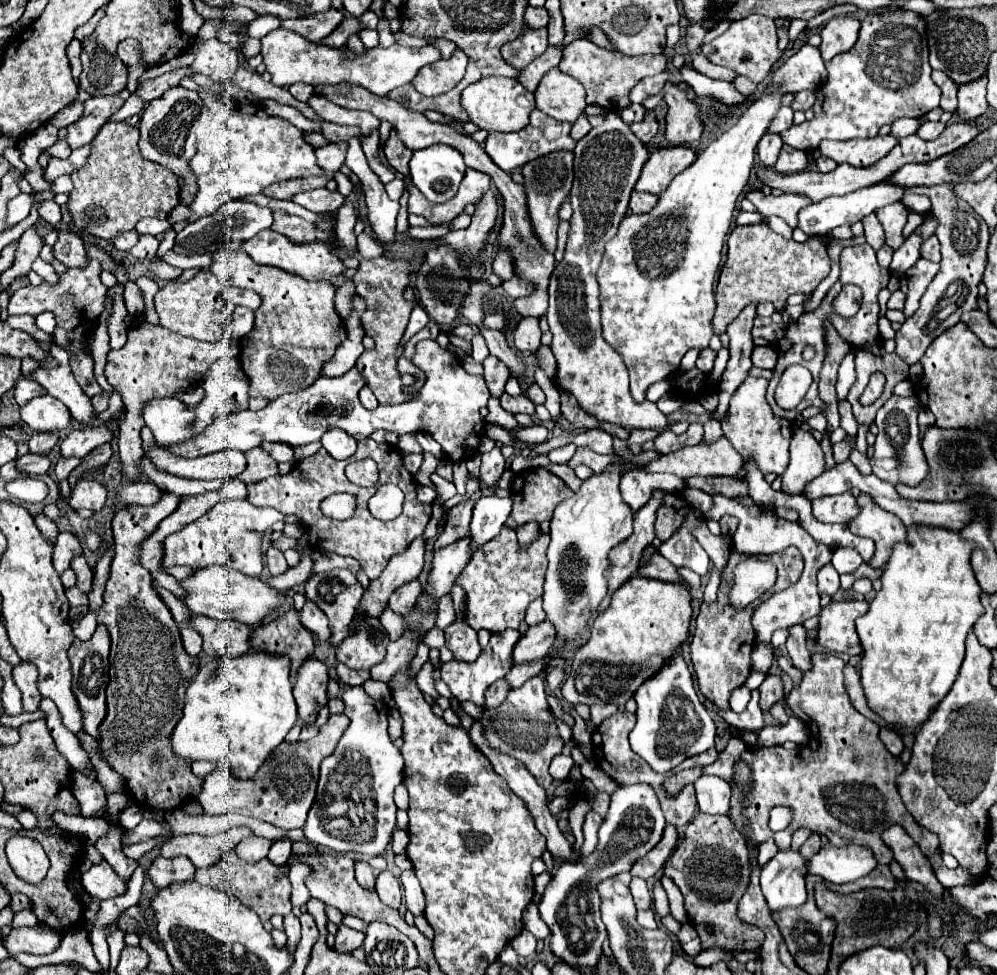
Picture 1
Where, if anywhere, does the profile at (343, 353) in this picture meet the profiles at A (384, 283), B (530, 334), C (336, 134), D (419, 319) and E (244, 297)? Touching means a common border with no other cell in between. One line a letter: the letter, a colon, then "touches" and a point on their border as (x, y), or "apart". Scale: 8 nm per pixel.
A: touches (361, 313)
B: apart
C: apart
D: apart
E: apart

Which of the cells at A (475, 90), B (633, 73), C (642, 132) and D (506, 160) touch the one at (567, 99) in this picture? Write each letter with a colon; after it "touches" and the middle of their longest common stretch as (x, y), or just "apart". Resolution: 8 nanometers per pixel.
A: touches (534, 100)
B: touches (576, 80)
C: apart
D: touches (551, 116)

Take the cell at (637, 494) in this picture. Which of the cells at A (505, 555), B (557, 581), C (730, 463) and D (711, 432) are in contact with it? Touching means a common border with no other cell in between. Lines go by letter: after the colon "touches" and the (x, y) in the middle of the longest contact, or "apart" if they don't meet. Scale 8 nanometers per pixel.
A: apart
B: touches (621, 496)
C: touches (661, 472)
D: apart

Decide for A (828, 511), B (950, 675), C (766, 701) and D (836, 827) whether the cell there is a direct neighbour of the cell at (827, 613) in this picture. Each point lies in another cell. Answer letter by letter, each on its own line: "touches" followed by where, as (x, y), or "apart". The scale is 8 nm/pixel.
A: apart
B: touches (856, 629)
C: apart
D: touches (831, 652)

